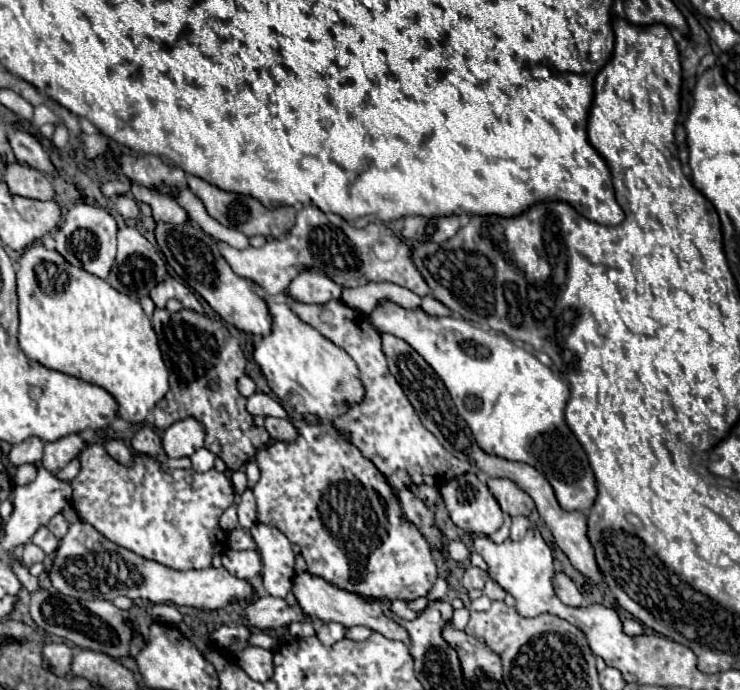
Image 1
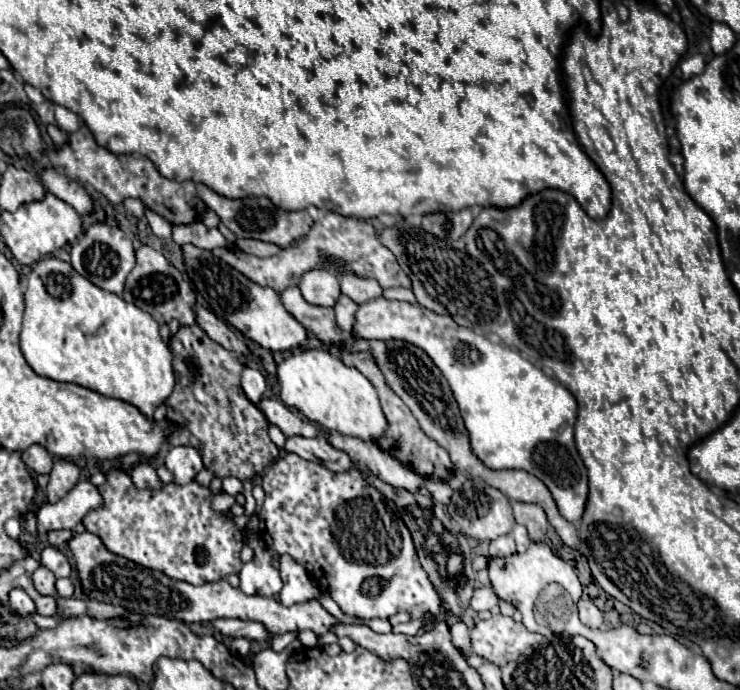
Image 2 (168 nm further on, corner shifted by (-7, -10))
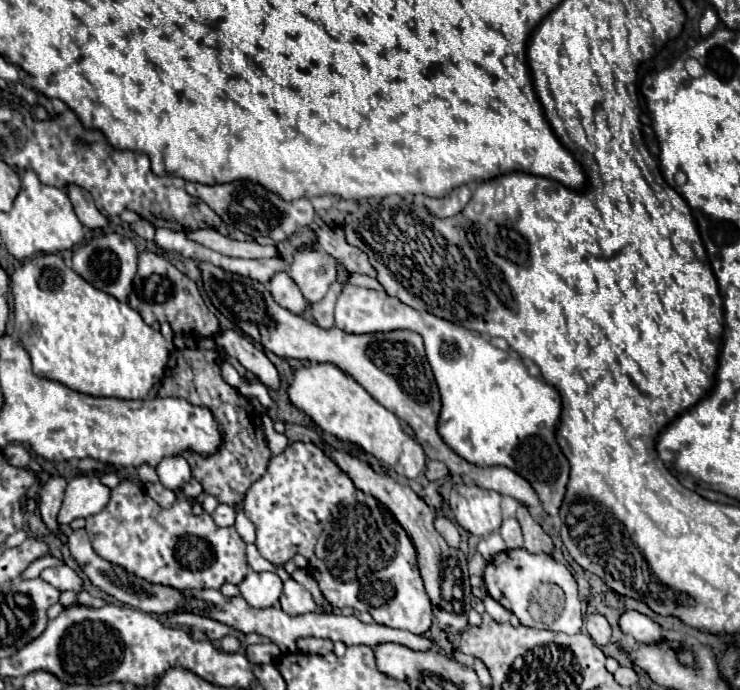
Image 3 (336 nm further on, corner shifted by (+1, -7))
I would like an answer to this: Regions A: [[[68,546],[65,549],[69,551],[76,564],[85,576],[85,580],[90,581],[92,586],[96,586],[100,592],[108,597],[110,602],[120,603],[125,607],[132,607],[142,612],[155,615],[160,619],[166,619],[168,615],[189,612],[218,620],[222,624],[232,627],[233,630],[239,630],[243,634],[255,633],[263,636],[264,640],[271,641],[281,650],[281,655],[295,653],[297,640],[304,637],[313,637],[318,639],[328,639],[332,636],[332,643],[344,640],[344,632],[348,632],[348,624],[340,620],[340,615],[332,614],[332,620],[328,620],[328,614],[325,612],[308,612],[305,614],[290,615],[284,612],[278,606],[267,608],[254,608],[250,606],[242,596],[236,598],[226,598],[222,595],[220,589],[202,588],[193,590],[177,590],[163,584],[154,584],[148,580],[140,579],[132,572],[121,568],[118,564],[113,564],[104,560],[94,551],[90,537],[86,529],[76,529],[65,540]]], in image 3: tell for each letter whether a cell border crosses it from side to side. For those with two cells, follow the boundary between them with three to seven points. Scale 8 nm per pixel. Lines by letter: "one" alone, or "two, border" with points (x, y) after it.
A: one

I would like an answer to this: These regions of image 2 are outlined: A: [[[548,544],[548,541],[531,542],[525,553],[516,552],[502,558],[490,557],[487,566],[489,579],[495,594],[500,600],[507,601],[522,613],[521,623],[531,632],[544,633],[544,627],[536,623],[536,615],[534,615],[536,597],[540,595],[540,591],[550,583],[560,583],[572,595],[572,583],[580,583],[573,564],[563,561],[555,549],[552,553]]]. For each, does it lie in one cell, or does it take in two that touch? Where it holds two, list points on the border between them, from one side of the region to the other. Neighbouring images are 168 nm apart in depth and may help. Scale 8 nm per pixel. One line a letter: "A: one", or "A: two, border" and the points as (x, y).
A: one

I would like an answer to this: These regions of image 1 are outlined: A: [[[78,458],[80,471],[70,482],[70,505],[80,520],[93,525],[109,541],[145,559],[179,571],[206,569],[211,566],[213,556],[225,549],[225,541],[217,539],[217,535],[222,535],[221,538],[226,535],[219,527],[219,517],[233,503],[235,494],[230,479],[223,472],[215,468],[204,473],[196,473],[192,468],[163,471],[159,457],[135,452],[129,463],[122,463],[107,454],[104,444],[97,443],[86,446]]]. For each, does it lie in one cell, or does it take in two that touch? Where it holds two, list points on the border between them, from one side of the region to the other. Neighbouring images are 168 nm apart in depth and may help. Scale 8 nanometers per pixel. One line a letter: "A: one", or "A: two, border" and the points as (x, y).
A: one

